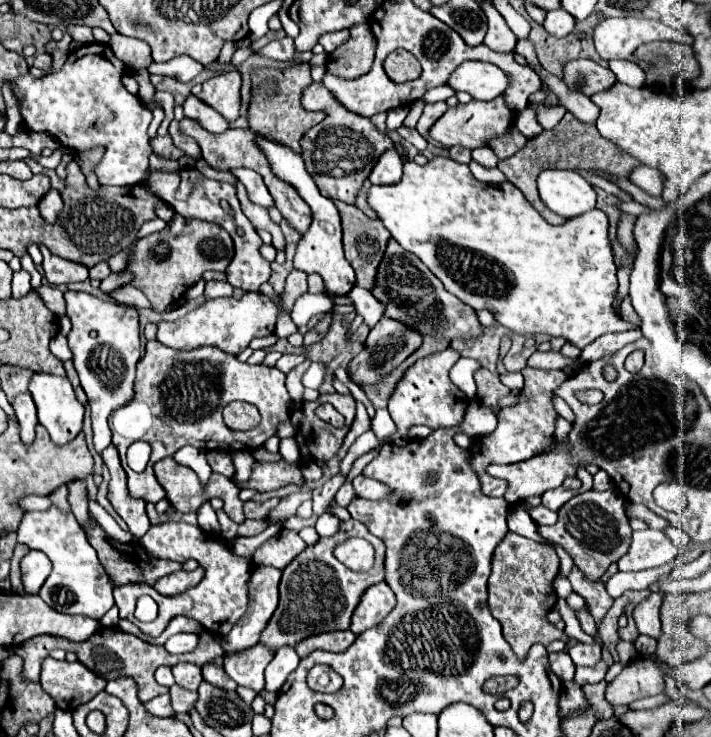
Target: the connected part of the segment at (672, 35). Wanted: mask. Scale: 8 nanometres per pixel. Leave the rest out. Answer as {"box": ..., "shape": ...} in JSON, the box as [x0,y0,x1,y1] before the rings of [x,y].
{"box":[593,18,683,60],"shape":[[[603,18],[593,30],[593,42],[605,60],[631,60],[633,46],[651,40],[683,42],[683,32],[647,18]]]}

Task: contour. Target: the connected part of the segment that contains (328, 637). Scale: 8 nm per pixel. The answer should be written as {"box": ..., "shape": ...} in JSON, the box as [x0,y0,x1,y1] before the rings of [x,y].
{"box":[295,630,355,658],"shape":[[[351,630],[347,632],[327,632],[323,636],[311,636],[311,640],[303,640],[303,644],[297,644],[295,652],[299,658],[305,658],[313,650],[327,650],[327,652],[345,652],[353,642],[355,634]]]}

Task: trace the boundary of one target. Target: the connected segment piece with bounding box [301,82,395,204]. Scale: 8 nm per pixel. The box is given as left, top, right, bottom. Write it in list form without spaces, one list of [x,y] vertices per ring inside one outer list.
[[[313,82],[311,88],[305,90],[303,104],[307,110],[321,110],[325,112],[325,120],[313,126],[311,130],[305,132],[301,138],[301,148],[303,148],[303,160],[305,168],[311,174],[311,178],[317,182],[319,190],[323,196],[331,200],[341,200],[347,204],[355,204],[355,198],[367,180],[369,172],[381,158],[385,150],[395,148],[393,140],[379,132],[369,118],[359,118],[353,112],[347,112],[345,108],[339,108],[335,100],[331,100],[331,94],[321,88],[323,84]]]

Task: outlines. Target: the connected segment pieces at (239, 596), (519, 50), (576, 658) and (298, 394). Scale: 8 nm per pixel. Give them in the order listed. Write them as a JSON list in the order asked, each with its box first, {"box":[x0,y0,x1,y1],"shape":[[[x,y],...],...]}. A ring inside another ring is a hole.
[{"box":[113,522,251,638],"shape":[[[165,522],[159,526],[151,526],[149,532],[139,542],[149,556],[157,556],[157,558],[165,558],[165,560],[177,560],[177,562],[185,562],[187,558],[195,558],[205,568],[203,582],[199,582],[195,588],[185,590],[183,594],[177,594],[177,596],[163,596],[153,586],[149,586],[145,582],[123,584],[123,586],[117,586],[113,590],[115,604],[119,606],[119,616],[131,620],[145,636],[157,638],[165,630],[167,622],[175,616],[193,618],[215,634],[227,634],[231,624],[235,624],[235,620],[239,620],[239,616],[243,616],[243,612],[247,608],[247,580],[251,576],[251,566],[247,562],[243,562],[241,558],[233,556],[229,546],[225,546],[225,542],[219,542],[217,538],[203,532],[199,526],[189,526],[185,522]],[[143,594],[151,596],[159,604],[159,616],[149,624],[139,622],[133,614],[135,602]]]},{"box":[515,39,541,68],"shape":[[[527,39],[518,40],[515,47],[515,53],[523,56],[533,68],[541,67],[541,64],[535,54],[535,49],[533,48],[531,42]]]},{"box":[569,644,601,666],"shape":[[[577,644],[569,650],[571,660],[575,666],[595,666],[601,660],[601,646],[589,646],[589,644]]]},{"box":[285,359,311,404],"shape":[[[306,359],[286,375],[285,386],[287,388],[287,392],[289,392],[291,400],[295,400],[297,404],[303,404],[302,376],[307,371],[310,364],[311,362]]]}]

